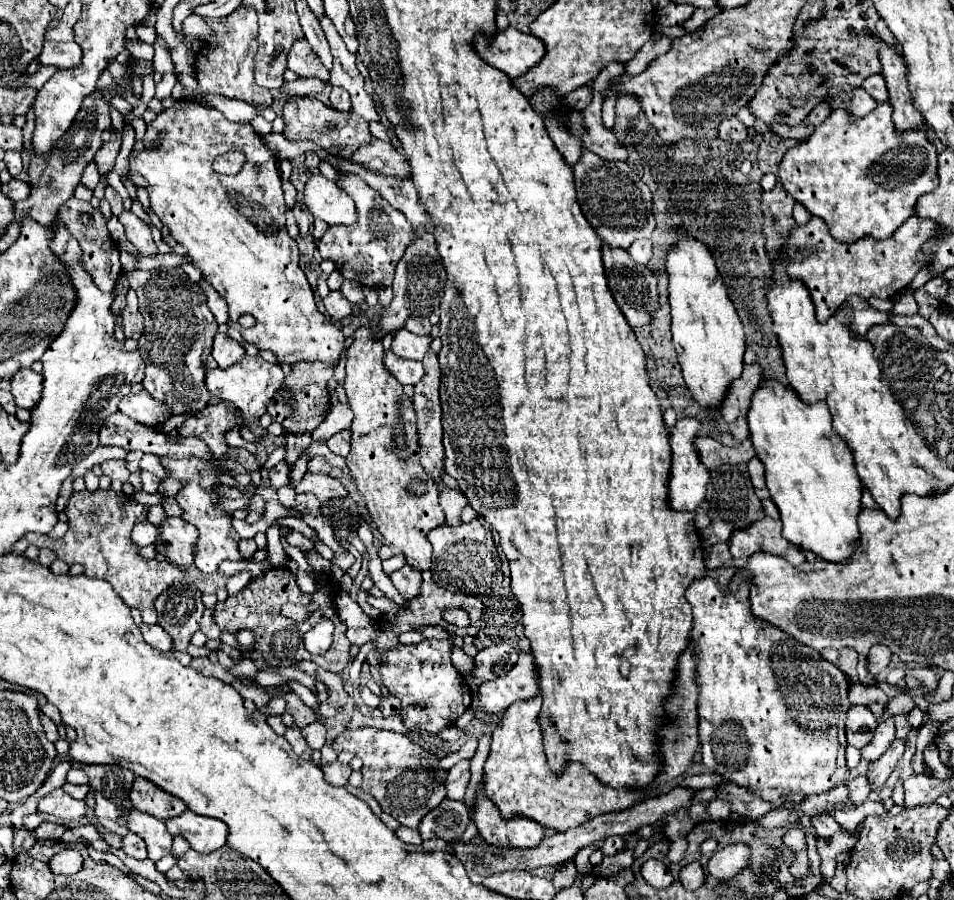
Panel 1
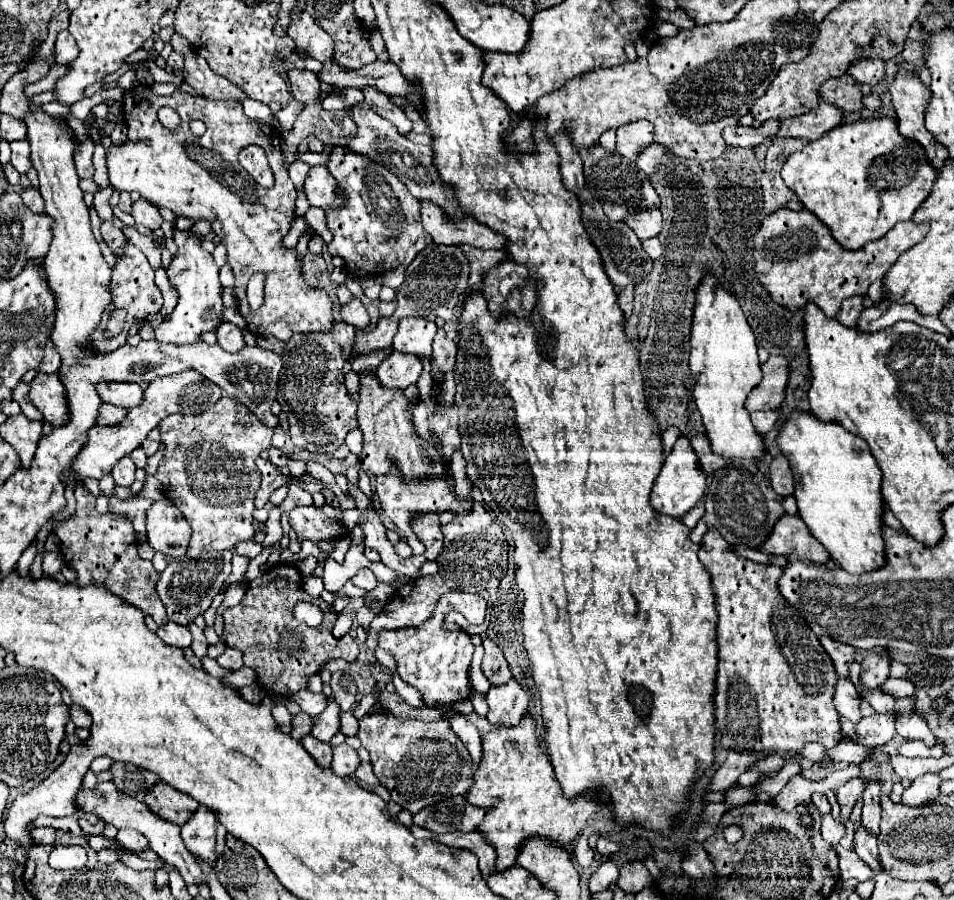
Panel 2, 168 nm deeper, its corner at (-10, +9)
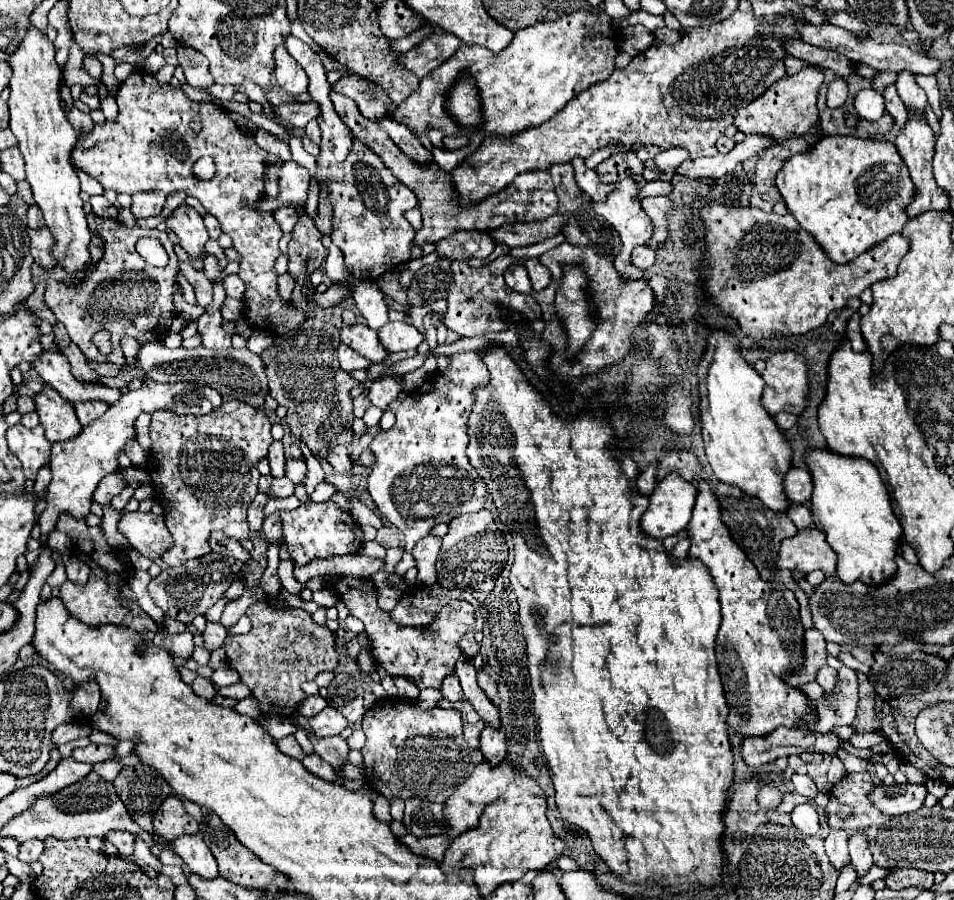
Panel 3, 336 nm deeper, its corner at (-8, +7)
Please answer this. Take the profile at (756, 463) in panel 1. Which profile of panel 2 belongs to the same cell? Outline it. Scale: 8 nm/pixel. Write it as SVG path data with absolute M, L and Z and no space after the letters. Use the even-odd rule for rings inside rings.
M776 456L770 462L770 484L780 496L792 494L792 474L788 474L788 460L784 456Z

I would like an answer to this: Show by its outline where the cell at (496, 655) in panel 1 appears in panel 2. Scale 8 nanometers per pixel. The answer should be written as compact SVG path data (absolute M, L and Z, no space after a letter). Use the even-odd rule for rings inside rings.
M484 638L482 646L486 648L486 654L484 654L484 660L482 660L484 676L490 680L490 684L508 682L508 678L512 678L512 672L510 672L510 666L508 666L502 650L498 648L498 644L490 638Z

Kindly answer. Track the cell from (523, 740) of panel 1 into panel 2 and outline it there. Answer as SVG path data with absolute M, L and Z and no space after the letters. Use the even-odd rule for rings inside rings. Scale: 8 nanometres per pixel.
M524 714L516 726L496 726L484 736L482 746L482 762L474 772L474 786L466 798L480 808L488 808L478 830L484 832L488 842L496 848L498 870L506 870L514 864L516 848L522 846L528 836L538 834L560 846L568 846L588 826L588 820L610 804L604 790L602 794L586 792L576 798L564 798L554 778L554 768L550 768L544 740L536 736L536 724L530 714Z

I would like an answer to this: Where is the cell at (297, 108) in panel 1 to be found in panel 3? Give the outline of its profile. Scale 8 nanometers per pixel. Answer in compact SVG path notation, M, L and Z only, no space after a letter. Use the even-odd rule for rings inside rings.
M276 46L274 50L274 78L276 82L290 94L300 96L306 92L306 72L302 72L302 66L286 52L284 46Z

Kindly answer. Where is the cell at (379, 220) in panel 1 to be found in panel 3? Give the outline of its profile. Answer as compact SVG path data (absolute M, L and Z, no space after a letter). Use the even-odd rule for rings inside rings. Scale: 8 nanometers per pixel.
M292 34L284 36L284 46L288 54L306 70L308 96L320 106L318 124L322 130L322 142L320 156L316 160L316 180L330 188L330 200L334 204L332 242L342 250L346 268L358 280L378 280L384 272L394 270L402 262L422 258L422 248L414 248L414 228L404 218L404 212L418 204L416 194L402 184L334 112L332 100L328 98L330 84L326 80L326 70L320 62L320 56L306 42L294 38Z

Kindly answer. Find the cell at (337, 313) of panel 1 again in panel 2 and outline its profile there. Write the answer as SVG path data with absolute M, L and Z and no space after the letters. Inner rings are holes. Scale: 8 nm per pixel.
M352 298L350 302L346 302L340 310L342 314L342 320L356 326L356 328L364 328L370 324L370 318L368 318L368 312L364 308L364 304L358 300L358 298Z

